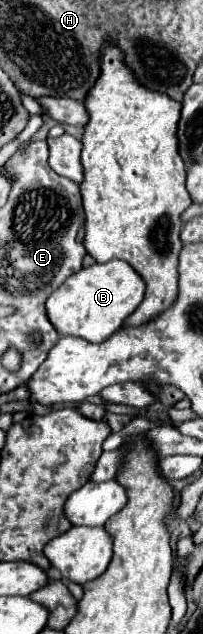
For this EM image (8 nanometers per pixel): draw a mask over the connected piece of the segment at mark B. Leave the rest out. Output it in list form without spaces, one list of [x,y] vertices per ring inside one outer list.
[[[126,261],[94,263],[70,275],[46,301],[48,319],[60,335],[82,337],[90,343],[102,343],[122,327],[128,315],[144,299],[144,281]]]

